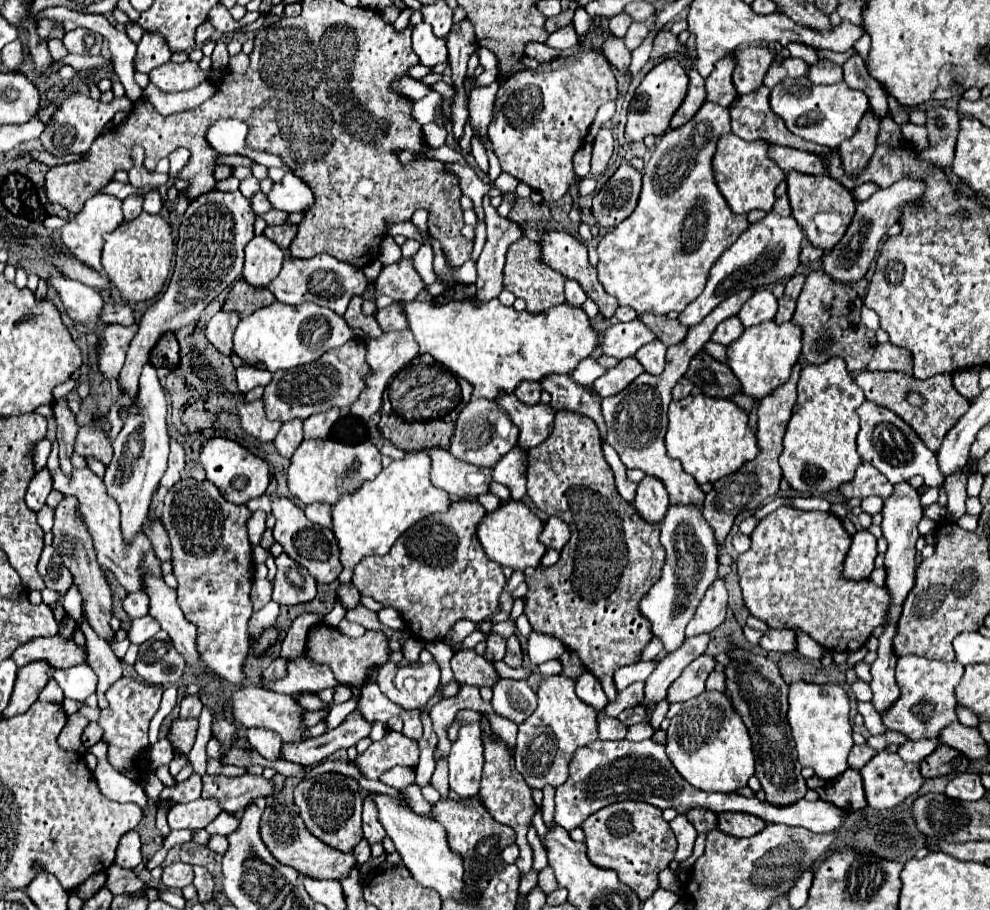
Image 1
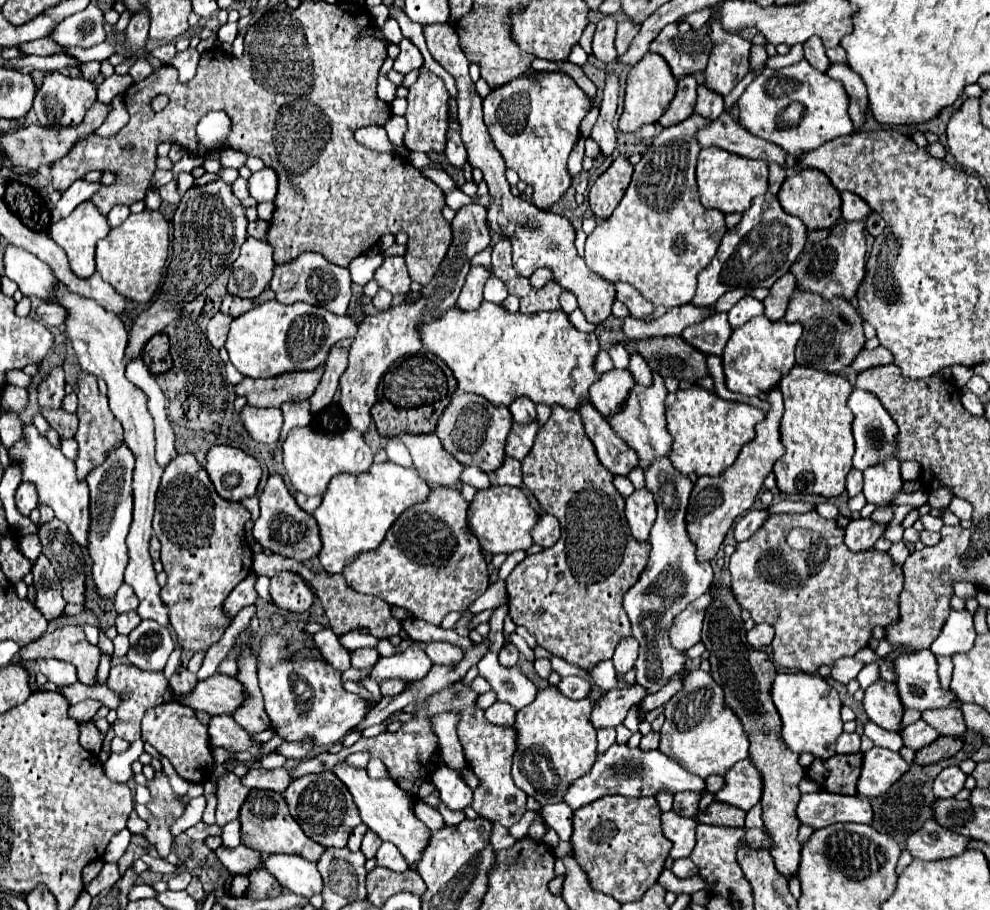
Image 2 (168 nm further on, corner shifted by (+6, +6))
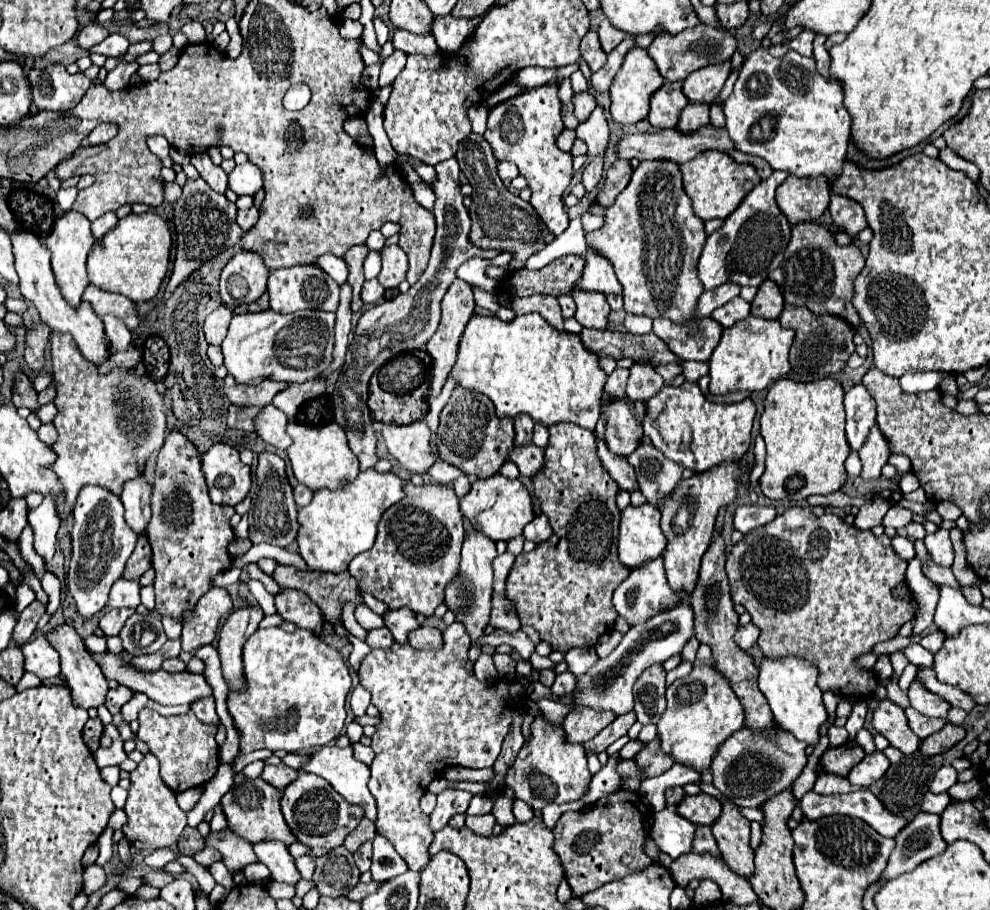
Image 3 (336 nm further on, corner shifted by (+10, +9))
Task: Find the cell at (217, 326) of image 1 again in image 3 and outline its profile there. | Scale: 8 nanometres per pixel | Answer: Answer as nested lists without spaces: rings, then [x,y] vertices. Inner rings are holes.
[[[220,305],[216,311],[212,311],[206,321],[204,321],[204,335],[206,335],[206,341],[210,345],[220,345],[222,339],[226,337],[226,331],[228,331],[228,325],[230,325],[230,319],[232,319],[232,309],[228,309],[226,305]]]

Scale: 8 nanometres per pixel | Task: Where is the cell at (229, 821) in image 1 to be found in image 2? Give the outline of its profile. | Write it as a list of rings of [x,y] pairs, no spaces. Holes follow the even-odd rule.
[[[232,820],[230,824],[226,824],[222,828],[222,844],[228,846],[228,848],[242,844],[242,840],[240,840],[240,822],[238,820]]]

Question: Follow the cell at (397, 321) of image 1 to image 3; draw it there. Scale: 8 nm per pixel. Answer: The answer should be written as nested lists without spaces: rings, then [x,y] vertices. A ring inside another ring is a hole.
[[[378,279],[364,281],[362,291],[360,291],[360,299],[364,303],[378,303],[382,297],[384,297],[384,287],[378,283]]]

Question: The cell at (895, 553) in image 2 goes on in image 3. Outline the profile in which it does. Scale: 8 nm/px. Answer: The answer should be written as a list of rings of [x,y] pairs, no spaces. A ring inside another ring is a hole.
[[[896,535],[894,539],[892,539],[892,545],[896,547],[896,551],[902,555],[902,559],[906,559],[906,561],[910,561],[914,555],[916,555],[916,551],[914,551],[914,543],[910,541],[910,539],[906,539],[906,537],[900,537],[900,535]]]

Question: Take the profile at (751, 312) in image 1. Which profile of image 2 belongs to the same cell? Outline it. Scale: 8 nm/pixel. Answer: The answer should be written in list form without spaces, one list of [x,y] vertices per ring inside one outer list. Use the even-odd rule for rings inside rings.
[[[746,294],[728,310],[728,320],[730,320],[732,328],[738,328],[738,326],[746,324],[750,318],[760,316],[760,314],[764,314],[764,304],[758,298]]]

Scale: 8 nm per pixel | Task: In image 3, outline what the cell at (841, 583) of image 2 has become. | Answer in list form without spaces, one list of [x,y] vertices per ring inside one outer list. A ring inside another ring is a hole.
[[[790,507],[786,509],[782,515],[776,517],[776,521],[752,531],[752,533],[746,533],[744,539],[740,543],[736,543],[732,547],[732,551],[728,553],[728,561],[726,561],[726,573],[728,573],[728,579],[730,579],[730,593],[732,593],[732,601],[734,603],[740,603],[744,605],[744,609],[750,613],[752,617],[752,623],[760,629],[760,637],[758,637],[758,647],[764,655],[768,657],[778,657],[778,655],[798,655],[802,659],[808,659],[812,661],[816,667],[818,667],[818,687],[822,691],[832,691],[836,695],[840,695],[842,699],[858,699],[858,701],[864,701],[866,697],[872,697],[874,695],[874,689],[876,689],[876,673],[872,669],[866,669],[866,667],[856,667],[856,657],[860,655],[866,655],[872,651],[872,647],[876,643],[882,643],[882,641],[888,641],[892,639],[898,629],[910,621],[916,613],[912,601],[908,601],[908,597],[896,597],[894,595],[894,589],[906,581],[906,567],[908,563],[894,551],[892,547],[892,539],[888,535],[872,535],[870,531],[860,531],[856,527],[850,527],[846,525],[840,517],[836,515],[822,515],[822,517],[816,517],[810,507]]]

